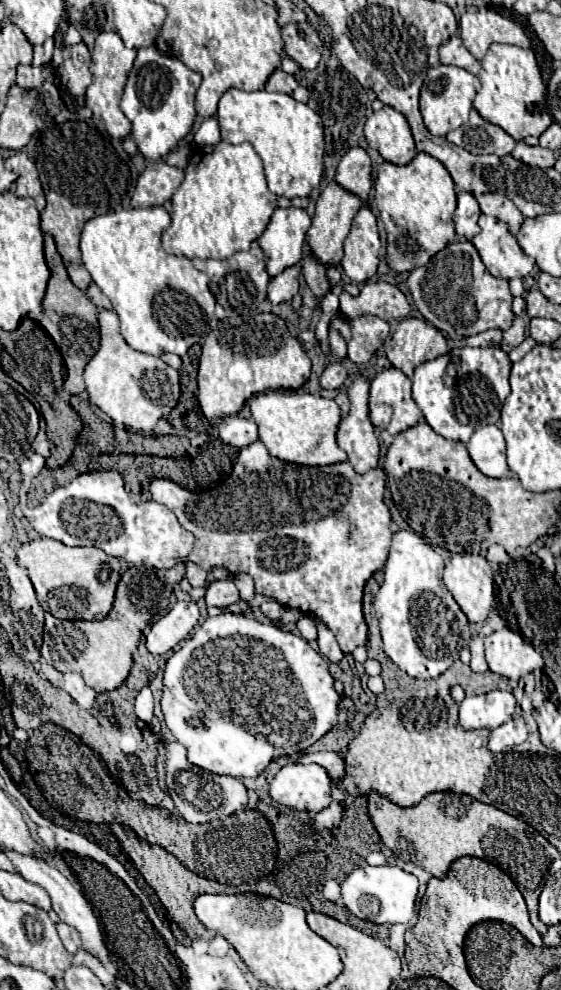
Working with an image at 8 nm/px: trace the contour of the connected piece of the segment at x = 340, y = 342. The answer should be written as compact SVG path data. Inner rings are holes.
M330 329L330 347L332 347L332 353L338 355L340 359L346 357L346 343L336 329Z

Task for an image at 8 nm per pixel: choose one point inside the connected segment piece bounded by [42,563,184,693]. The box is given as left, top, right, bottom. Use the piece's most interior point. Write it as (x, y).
(103, 649)

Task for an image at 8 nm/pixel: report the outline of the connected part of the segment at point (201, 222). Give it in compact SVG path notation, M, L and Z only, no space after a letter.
M220 141L198 149L184 169L184 181L172 195L172 225L162 233L162 245L168 253L188 259L226 259L236 251L248 251L250 243L266 229L276 207L276 195L266 187L254 147Z

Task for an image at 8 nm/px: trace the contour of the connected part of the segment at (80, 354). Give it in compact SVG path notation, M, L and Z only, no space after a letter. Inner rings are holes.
M44 235L44 255L46 255L46 263L50 269L50 281L48 281L48 289L42 301L42 319L40 325L50 333L50 337L54 339L54 343L58 345L62 359L66 363L66 381L64 381L64 389L70 395L78 395L84 391L84 379L82 379L82 371L86 367L86 363L94 357L96 349L98 349L98 319L96 313L98 309L94 307L94 303L84 295L84 291L80 291L78 287L74 287L74 283L70 281L64 263L56 251L54 239L52 235Z

